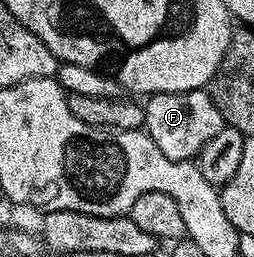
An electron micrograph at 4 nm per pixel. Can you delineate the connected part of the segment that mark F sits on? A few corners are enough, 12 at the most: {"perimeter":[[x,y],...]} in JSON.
{"perimeter":[[211,92],[154,93],[143,132],[171,161],[224,129]]}

